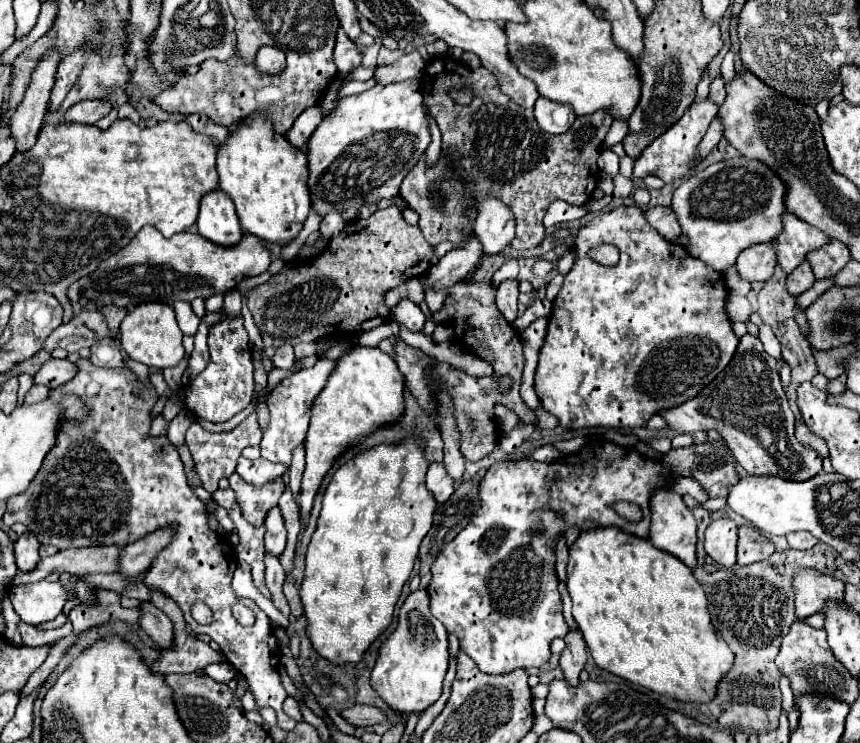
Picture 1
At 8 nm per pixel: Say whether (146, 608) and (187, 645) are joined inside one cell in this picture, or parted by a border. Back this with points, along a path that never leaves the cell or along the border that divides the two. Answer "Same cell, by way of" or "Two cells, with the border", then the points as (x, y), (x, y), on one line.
Two cells, with the border (151, 602), (161, 609), (174, 625), (172, 646), (168, 649), (160, 650)

